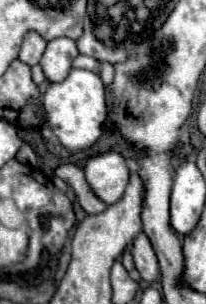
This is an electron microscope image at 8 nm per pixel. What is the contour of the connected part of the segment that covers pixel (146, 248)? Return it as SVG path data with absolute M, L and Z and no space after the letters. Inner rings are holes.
M139 234L133 242L133 260L135 260L135 268L141 274L141 280L145 280L145 282L157 280L157 276L159 276L157 256L155 256L153 246L145 234Z

